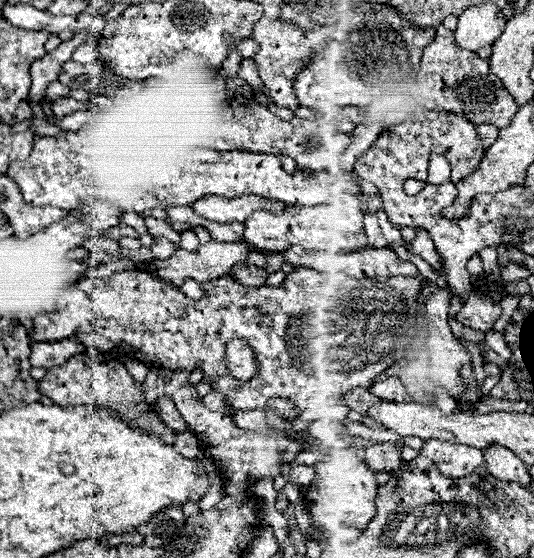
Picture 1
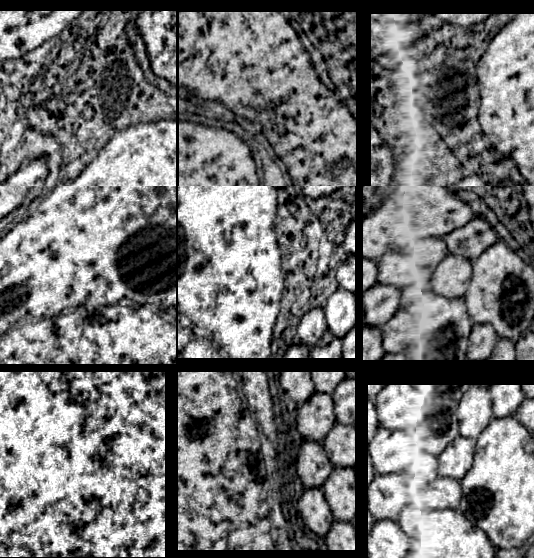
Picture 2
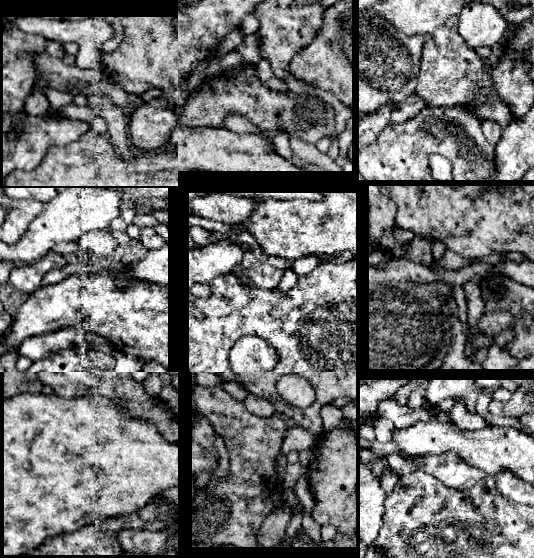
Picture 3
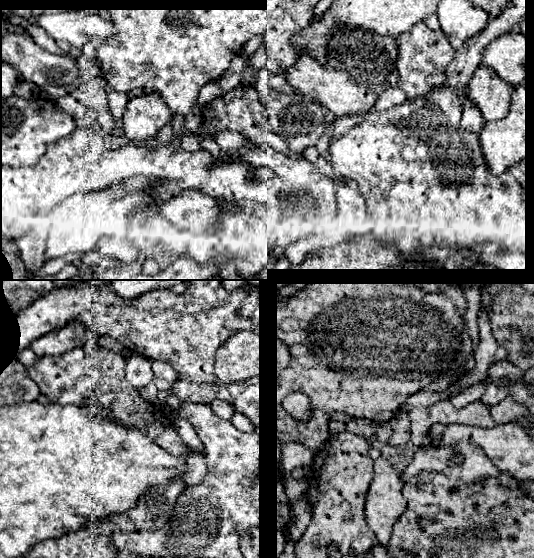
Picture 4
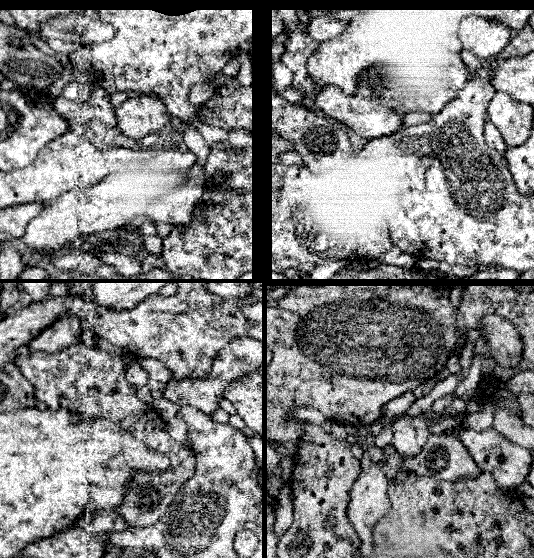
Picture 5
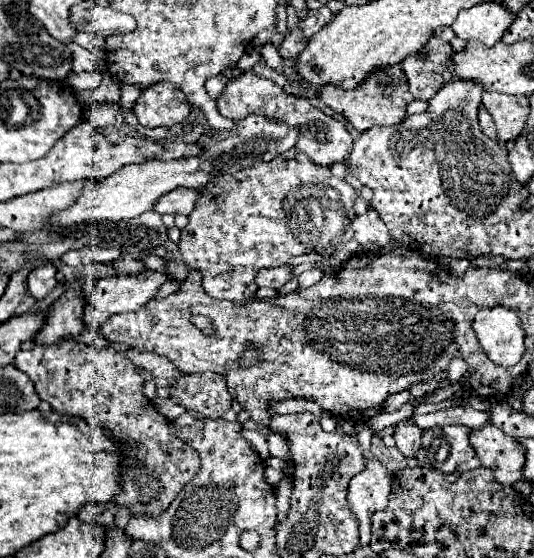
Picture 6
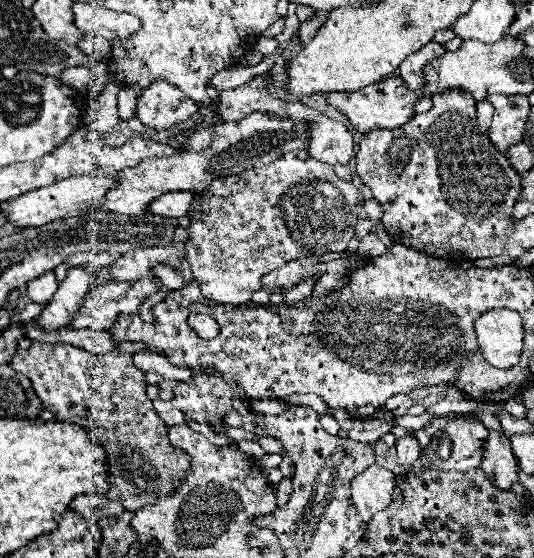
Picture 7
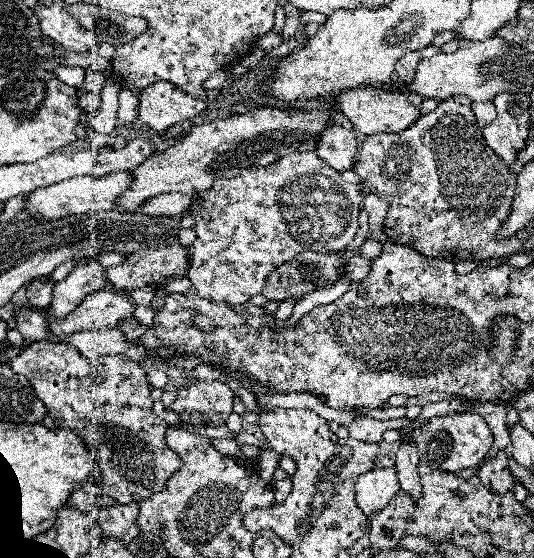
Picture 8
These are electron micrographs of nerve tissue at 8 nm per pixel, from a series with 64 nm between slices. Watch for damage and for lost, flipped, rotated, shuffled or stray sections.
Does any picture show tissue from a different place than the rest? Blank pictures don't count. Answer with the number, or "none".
2

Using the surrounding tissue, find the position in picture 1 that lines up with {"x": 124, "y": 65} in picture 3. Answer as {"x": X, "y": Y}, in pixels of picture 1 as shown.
{"x": 121, "y": 57}

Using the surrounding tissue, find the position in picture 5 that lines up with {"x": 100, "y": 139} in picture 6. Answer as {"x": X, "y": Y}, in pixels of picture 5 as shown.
{"x": 85, "y": 148}

